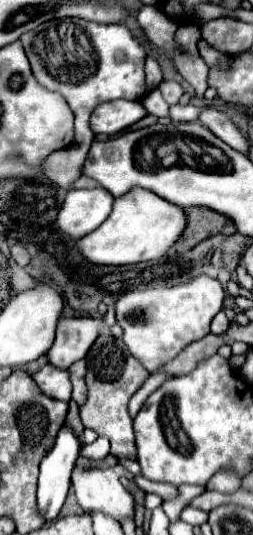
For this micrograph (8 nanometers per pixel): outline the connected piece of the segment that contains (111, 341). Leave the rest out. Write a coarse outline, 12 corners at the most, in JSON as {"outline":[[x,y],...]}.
{"outline":[[101,334],[85,356],[81,422],[135,458],[129,398],[149,372]]}

